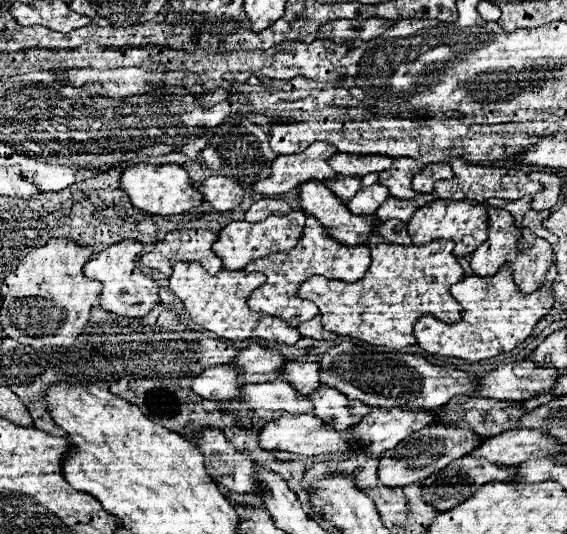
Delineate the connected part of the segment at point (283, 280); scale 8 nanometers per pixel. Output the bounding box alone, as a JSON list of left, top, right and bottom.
[246,216,370,326]

